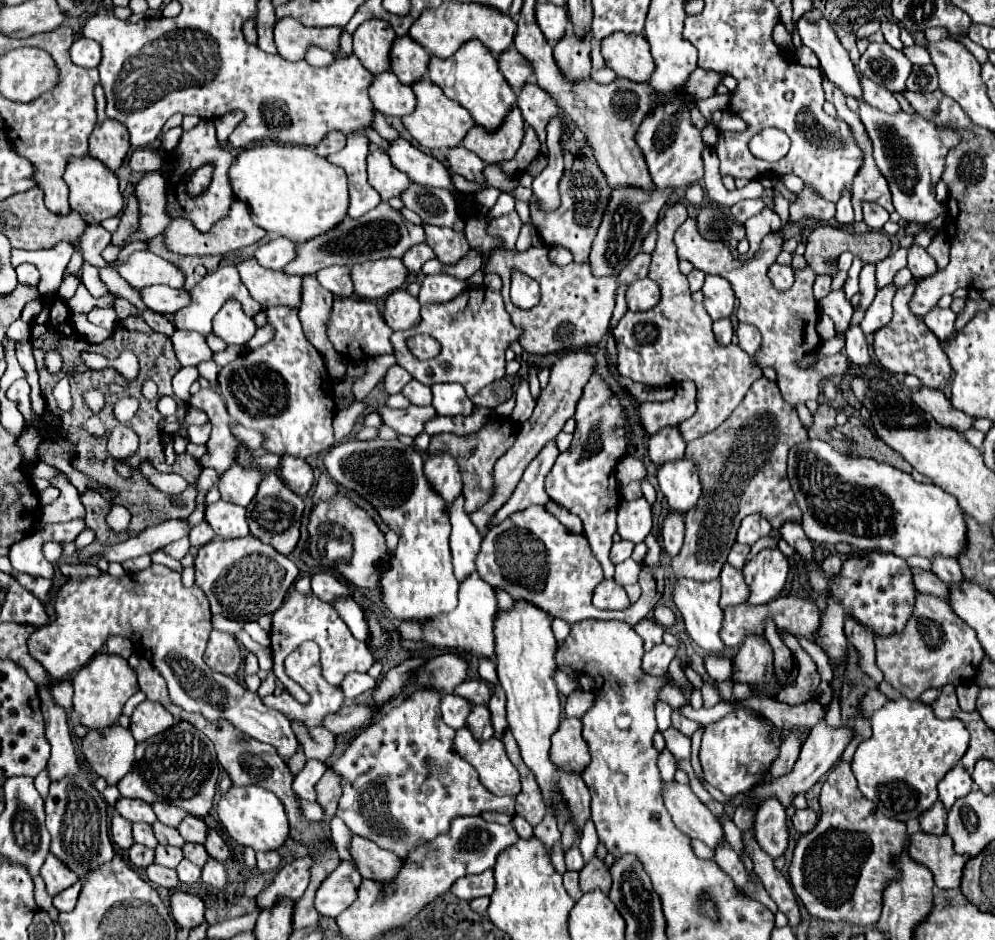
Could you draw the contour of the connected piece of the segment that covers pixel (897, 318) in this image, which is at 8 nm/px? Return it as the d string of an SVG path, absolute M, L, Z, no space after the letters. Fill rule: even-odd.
M915 277L905 287L897 289L895 299L893 299L893 309L895 309L893 321L875 333L873 351L875 351L875 357L879 359L879 363L885 369L889 369L893 373L905 373L905 375L913 373L923 381L925 387L945 389L947 383L949 383L949 377L951 377L949 359L947 359L939 339L935 337L935 333L929 331L929 327L923 323L923 319L913 315L913 311L909 309L909 301L915 293L917 281L921 281L921 279Z

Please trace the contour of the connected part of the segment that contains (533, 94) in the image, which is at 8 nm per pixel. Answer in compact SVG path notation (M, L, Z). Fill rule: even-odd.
M531 83L521 89L521 93L517 97L517 107L523 113L525 123L535 129L535 133L541 141L541 153L545 153L547 151L547 145L545 145L547 123L553 117L563 117L563 109L557 105L557 101L547 91L543 91L541 87L531 85Z

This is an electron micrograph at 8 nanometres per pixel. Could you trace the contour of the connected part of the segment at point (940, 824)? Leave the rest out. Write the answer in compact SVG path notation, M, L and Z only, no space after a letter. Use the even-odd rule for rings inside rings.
M937 801L925 815L919 817L921 831L931 833L931 835L943 835L945 833L945 821L947 821L947 811L941 801Z

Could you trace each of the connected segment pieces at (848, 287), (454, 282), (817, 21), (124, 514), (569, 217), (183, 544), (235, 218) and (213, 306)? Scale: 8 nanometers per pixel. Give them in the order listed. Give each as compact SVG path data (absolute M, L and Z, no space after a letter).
M855 257L853 259L853 265L851 265L851 269L849 269L849 277L847 277L847 281L845 281L845 293L847 293L847 299L851 299L857 291L859 291L859 269L863 267L863 261L859 259L859 257Z
M435 273L435 275L427 275L421 281L421 293L419 293L419 301L421 305L425 303L447 303L449 299L455 299L463 289L467 287L465 281L459 281L447 273Z
M819 9L807 11L799 21L797 29L803 45L807 45L821 61L821 69L827 73L829 81L833 81L837 87L845 91L845 95L851 95L855 99L861 97L861 85L857 83L857 69L851 63L847 51L839 43L831 23L823 17Z
M113 505L113 507L111 507L111 511L109 511L109 515L107 515L107 523L109 523L115 531L127 529L129 521L131 521L131 513L129 513L125 507L121 507L121 505Z
M575 159L571 165L571 171L565 171L559 191L561 191L561 207L557 211L551 211L549 215L545 215L545 213L537 211L537 207L533 207L533 203L529 203L531 219L547 247L555 247L555 245L567 247L567 249L571 249L575 263L583 263L589 259L591 243L597 235L597 227L601 223L601 215L605 211L605 203L609 201L611 189L607 185L605 177L601 175L601 169L597 167L595 159Z
M183 537L177 543L169 543L169 547L165 547L165 553L171 555L171 557L175 557L177 561L181 561L189 553L189 539Z
M235 199L233 205L231 205L229 219L223 219L221 223L215 223L213 229L207 231L205 235L199 233L199 231L193 231L193 227L189 227L189 223L185 223L185 219L177 219L177 221L169 223L163 237L165 237L167 251L173 251L177 255L201 255L203 257L203 255L223 255L223 253L237 251L237 249L243 249L247 245L253 245L253 243L257 243L257 241L261 241L265 237L265 231L259 229L251 221L247 205L241 203L239 199Z
M227 265L227 267L221 267L209 275L205 275L191 291L191 303L183 309L179 309L175 315L173 315L173 325L175 329L191 329L191 331L199 331L201 335L209 335L211 333L211 319L217 315L217 312L221 307L233 299L237 303L241 303L243 311L247 317L255 317L259 311L261 311L261 305L249 295L247 287L241 283L239 275L237 275L237 269L233 265Z

